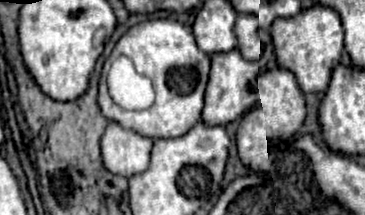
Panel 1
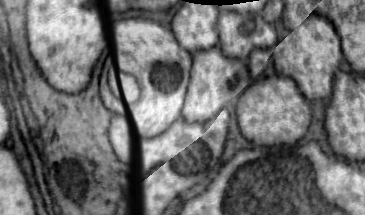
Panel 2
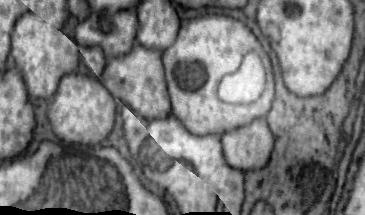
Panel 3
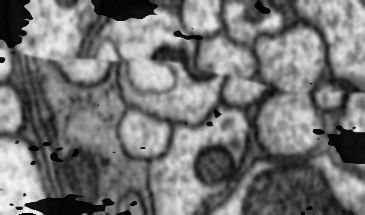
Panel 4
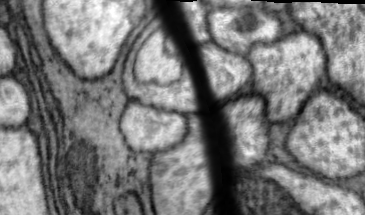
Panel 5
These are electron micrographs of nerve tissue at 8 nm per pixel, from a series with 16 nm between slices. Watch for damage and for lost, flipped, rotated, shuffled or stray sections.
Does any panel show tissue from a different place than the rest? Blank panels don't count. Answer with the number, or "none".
none

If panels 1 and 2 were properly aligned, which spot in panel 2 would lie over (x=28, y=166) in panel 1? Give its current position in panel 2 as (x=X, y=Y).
(x=35, y=157)

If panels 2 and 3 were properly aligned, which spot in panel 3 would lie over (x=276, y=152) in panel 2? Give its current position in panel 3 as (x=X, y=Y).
(x=80, y=150)

